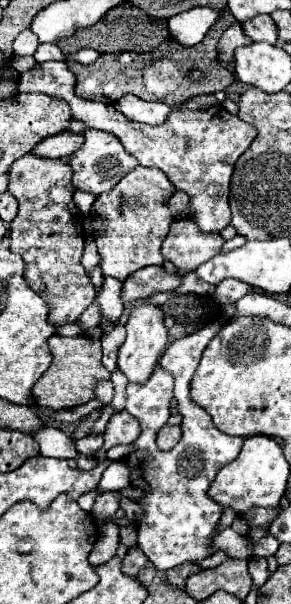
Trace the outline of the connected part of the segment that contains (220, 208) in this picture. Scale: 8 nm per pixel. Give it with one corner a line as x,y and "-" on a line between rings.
44,62
26,70
18,78
20,92
42,92
58,96
68,102
72,116
86,120
88,128
104,130
120,138
126,152
136,156
140,166
162,170
178,192
190,196
188,216
196,222
202,232
222,232
230,224
230,176
234,172
234,162
240,154
248,150
256,138
256,128
226,112
220,104
206,110
172,108
168,120
158,126
140,124
128,120
114,106
106,106
96,100
82,100
74,94
74,74
68,70
66,62

